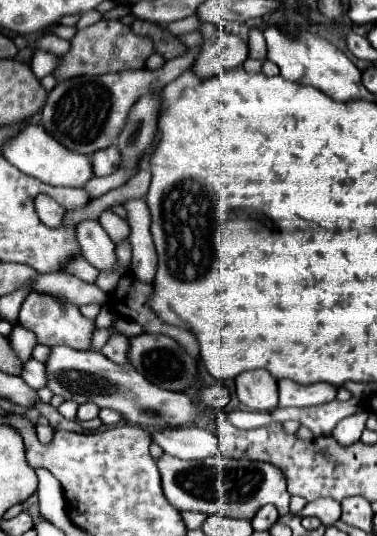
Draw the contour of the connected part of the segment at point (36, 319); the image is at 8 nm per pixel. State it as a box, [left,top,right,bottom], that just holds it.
[18,293,94,349]

